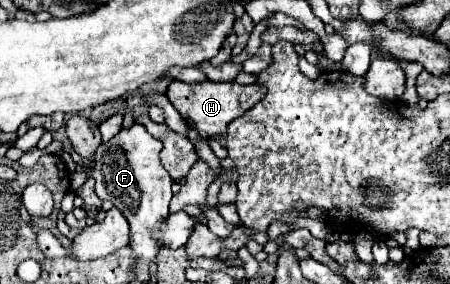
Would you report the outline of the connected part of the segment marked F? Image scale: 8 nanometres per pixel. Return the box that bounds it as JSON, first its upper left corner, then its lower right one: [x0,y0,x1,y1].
[92,124,172,262]

